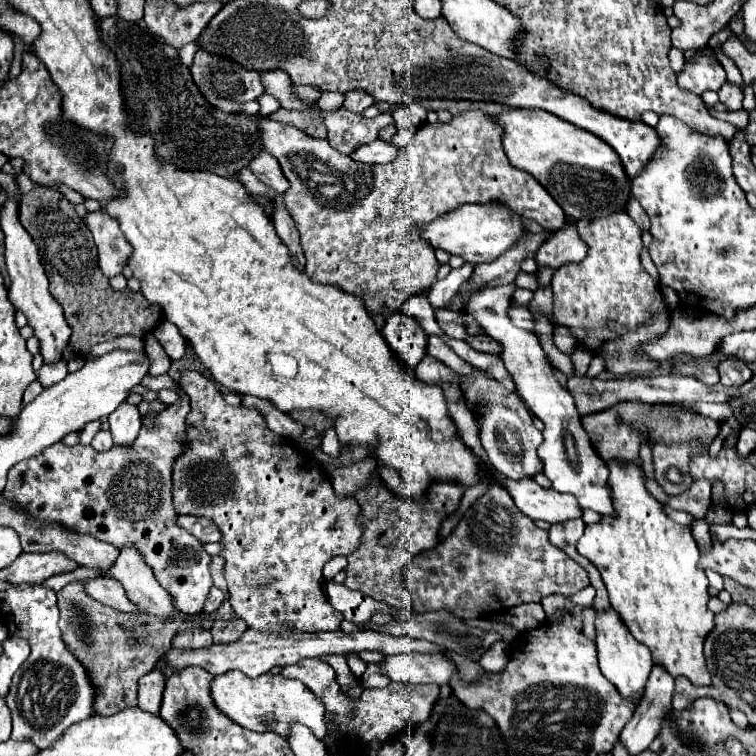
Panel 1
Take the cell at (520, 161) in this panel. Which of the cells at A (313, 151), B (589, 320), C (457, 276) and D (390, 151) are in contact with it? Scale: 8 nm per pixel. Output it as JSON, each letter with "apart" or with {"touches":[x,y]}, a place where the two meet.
{"A":{"touches":[524,170]},"B":{"touches":[599,215]},"C":"apart","D":"apart"}

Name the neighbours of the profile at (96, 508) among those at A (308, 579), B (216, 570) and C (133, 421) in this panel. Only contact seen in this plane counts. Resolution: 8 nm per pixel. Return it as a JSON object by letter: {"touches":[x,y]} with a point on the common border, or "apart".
{"A":{"touches":[181,455]},"B":{"touches":[210,571]},"C":{"touches":[133,441]}}

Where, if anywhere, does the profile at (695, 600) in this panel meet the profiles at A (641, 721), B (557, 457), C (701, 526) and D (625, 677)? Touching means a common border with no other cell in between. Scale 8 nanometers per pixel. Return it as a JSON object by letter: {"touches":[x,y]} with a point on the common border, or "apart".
{"A":{"touches":[666,669]},"B":{"touches":[609,492]},"C":{"touches":[695,539]},"D":{"touches":[633,635]}}

